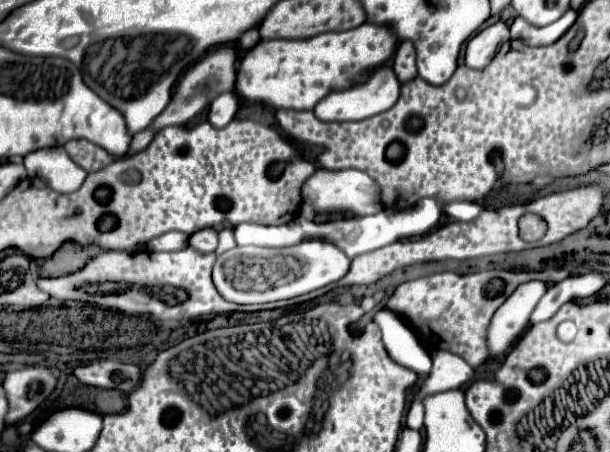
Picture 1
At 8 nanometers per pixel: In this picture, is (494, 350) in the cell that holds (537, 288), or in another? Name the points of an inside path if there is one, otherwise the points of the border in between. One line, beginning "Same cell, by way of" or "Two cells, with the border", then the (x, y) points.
Same cell, by way of (501, 326)

